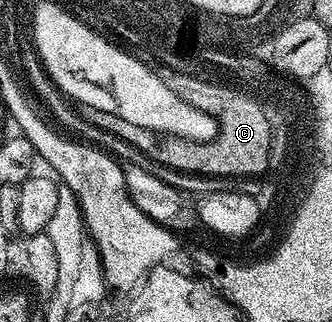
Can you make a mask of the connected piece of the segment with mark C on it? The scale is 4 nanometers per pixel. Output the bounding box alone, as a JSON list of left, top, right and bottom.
[158,68,270,179]

